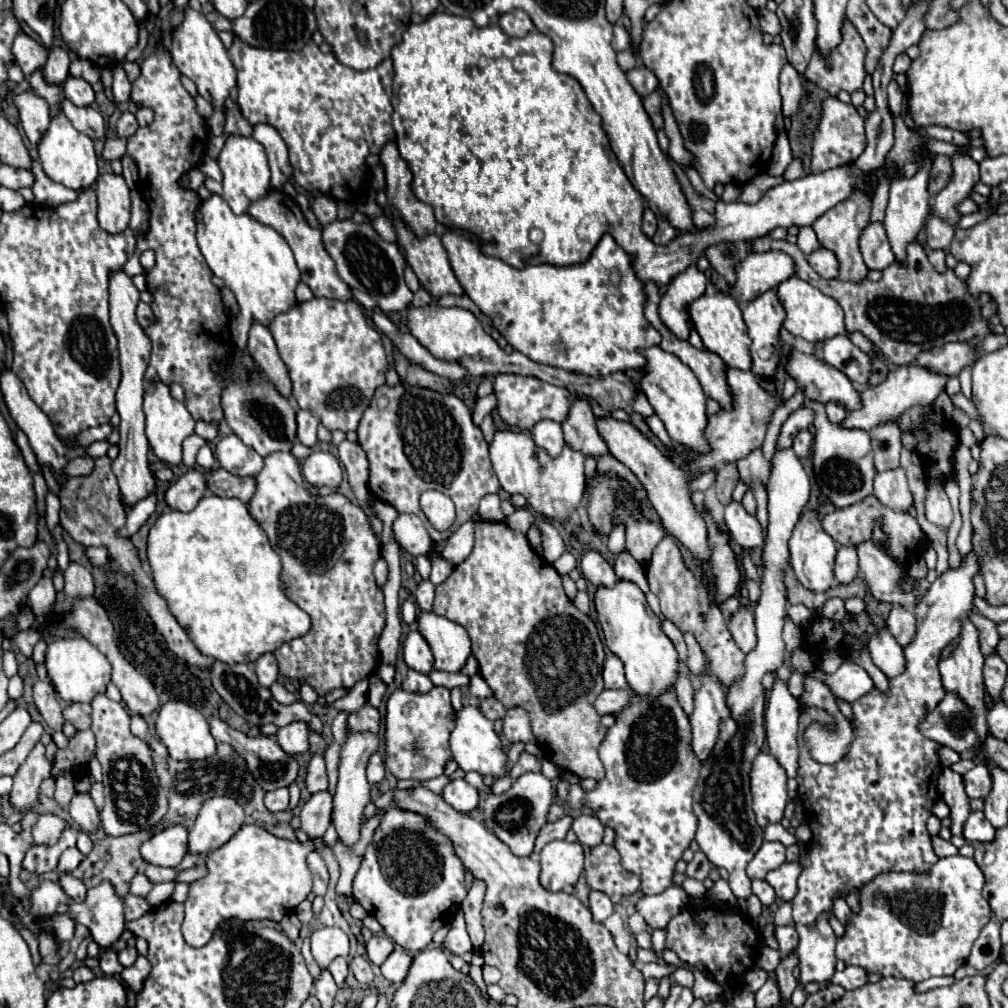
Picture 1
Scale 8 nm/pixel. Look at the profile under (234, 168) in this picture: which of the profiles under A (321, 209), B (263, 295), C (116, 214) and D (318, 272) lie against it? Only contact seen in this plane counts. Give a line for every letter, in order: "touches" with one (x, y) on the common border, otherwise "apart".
A: apart
B: touches (231, 208)
C: apart
D: touches (258, 200)

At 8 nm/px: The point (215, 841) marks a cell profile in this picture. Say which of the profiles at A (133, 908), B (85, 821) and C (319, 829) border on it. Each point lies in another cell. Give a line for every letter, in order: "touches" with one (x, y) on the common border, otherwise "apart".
A: apart
B: apart
C: apart

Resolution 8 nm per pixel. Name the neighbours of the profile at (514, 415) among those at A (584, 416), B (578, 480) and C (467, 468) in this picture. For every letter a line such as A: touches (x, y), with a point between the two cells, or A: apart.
A: touches (568, 409)
B: touches (520, 429)
C: apart

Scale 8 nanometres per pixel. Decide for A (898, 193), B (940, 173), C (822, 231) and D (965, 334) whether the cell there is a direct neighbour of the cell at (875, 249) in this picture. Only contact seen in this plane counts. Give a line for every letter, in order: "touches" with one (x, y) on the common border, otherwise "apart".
A: touches (889, 240)
B: apart
C: touches (859, 249)
D: touches (889, 265)

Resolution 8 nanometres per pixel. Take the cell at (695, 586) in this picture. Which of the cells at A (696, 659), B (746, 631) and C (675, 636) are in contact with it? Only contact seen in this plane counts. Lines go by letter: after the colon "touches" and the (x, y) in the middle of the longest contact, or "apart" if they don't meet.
A: touches (698, 643)
B: touches (733, 638)
C: touches (674, 624)

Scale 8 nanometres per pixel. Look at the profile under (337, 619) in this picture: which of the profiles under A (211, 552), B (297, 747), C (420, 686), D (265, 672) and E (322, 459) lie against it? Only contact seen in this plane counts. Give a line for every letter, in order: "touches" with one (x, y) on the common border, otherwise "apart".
A: touches (280, 579)
B: apart
C: apart
D: touches (276, 661)
E: touches (302, 476)

